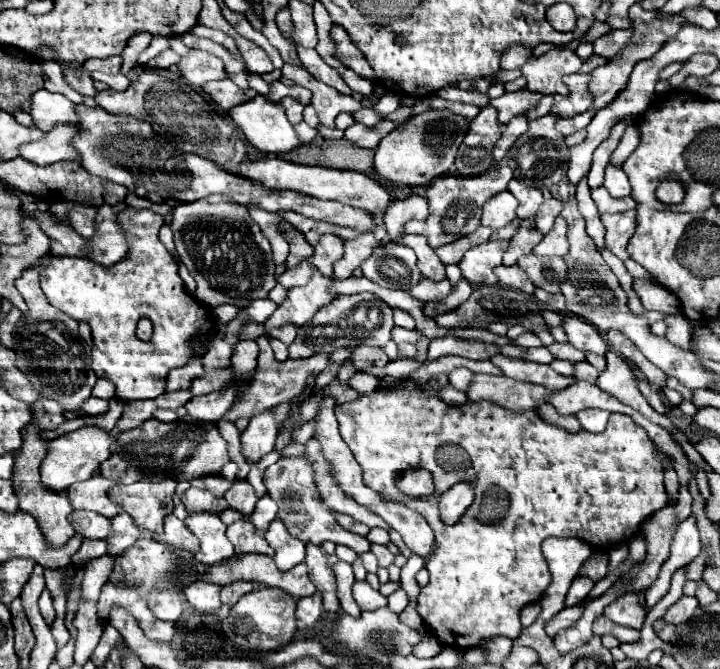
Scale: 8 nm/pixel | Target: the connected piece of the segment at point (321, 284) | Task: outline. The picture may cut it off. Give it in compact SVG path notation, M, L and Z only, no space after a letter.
M314 268L314 274L306 286L296 286L288 290L286 300L278 306L278 310L264 324L266 336L272 328L278 328L284 324L304 326L306 322L310 322L312 316L318 312L318 308L326 306L338 296L338 294L332 294L330 290L332 282L334 278L320 276L320 272Z

